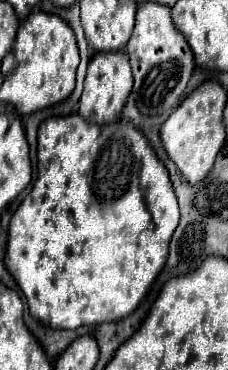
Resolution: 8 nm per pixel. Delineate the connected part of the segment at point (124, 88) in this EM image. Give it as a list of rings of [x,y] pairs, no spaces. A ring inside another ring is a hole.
[[[122,51],[96,53],[88,63],[78,113],[88,123],[96,123],[96,125],[112,123],[112,121],[116,121],[120,117],[122,107],[124,107],[130,91],[132,91],[132,71],[130,71],[130,63],[128,63],[128,55],[122,53]]]

